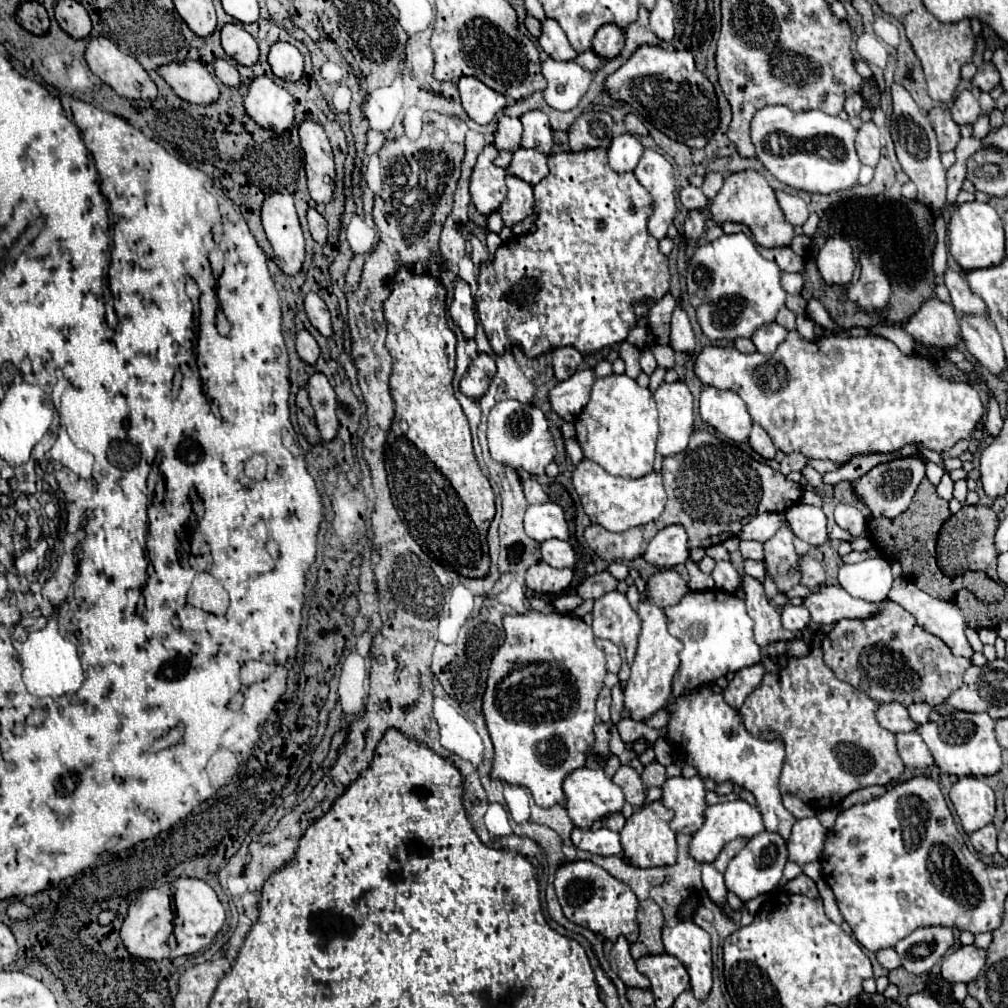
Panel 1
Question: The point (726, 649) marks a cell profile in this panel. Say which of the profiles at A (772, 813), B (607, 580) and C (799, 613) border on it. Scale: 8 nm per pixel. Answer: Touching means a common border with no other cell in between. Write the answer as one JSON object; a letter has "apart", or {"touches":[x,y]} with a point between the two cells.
{"A":{"touches":[691,686]},"B":"apart","C":"apart"}

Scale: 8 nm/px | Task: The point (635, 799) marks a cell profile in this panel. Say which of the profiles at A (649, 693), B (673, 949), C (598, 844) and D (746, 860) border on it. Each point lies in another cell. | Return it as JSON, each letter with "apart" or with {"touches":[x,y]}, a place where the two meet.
{"A":"apart","B":"apart","C":"apart","D":"apart"}

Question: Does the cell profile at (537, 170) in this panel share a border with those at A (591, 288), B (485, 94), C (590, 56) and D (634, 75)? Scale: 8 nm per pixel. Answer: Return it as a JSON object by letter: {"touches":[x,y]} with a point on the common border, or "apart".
{"A":{"touches":[546,175]},"B":"apart","C":"apart","D":"apart"}

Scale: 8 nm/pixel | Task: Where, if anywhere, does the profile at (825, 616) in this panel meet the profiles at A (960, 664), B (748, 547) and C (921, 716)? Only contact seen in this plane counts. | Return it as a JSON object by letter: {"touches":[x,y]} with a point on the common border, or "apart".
{"A":{"touches":[863,618]},"B":"apart","C":"apart"}

